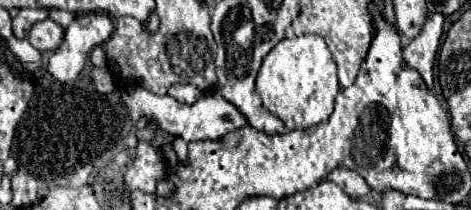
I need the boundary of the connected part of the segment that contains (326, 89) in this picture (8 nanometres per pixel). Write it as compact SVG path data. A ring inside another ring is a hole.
M314 34L280 40L260 66L256 92L262 106L280 118L288 130L304 130L324 122L332 114L334 98L340 92L336 64L326 48L326 42Z

